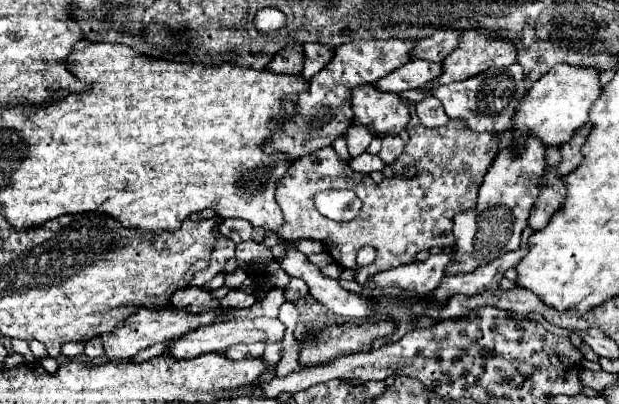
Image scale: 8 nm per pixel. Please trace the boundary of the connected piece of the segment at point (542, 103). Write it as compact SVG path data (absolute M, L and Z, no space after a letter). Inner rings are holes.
M573 64L553 66L541 80L531 86L529 94L525 94L513 126L515 140L523 144L521 138L525 134L537 134L541 140L545 140L545 146L559 146L563 142L569 142L573 134L589 120L589 110L601 96L601 90L601 72L597 68Z

